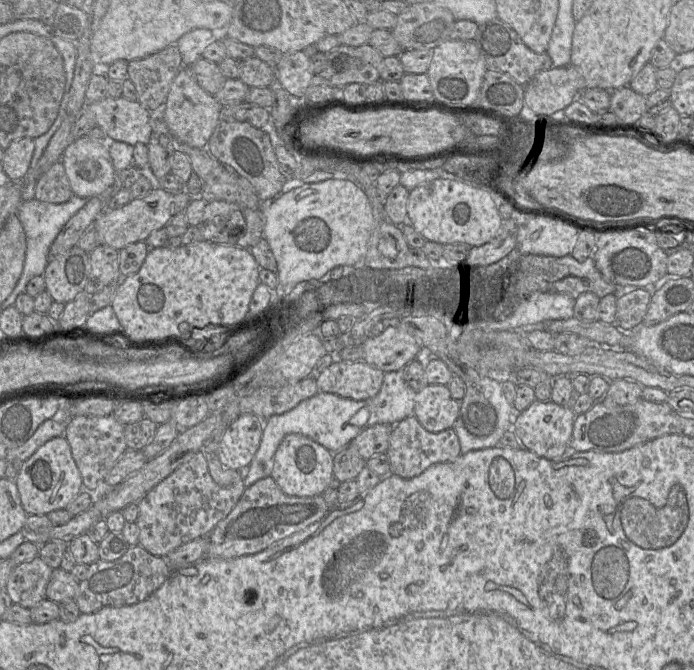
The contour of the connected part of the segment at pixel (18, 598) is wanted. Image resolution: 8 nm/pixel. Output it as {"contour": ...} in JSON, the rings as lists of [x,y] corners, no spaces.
{"contour":[[[39,556],[14,566],[5,587],[12,602],[30,609],[47,599],[46,589],[52,571]]]}

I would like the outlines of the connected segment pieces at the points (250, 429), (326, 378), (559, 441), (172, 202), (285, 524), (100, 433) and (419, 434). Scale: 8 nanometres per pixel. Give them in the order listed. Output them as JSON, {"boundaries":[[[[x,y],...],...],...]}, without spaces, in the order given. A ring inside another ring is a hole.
{"boundaries":[[[[252,413],[239,415],[226,429],[220,441],[221,462],[245,473],[259,449],[264,420]]],[[[336,357],[336,361],[321,372],[316,383],[319,392],[362,401],[378,394],[384,374],[365,361],[343,361]]],[[[536,399],[527,409],[515,413],[512,430],[522,447],[548,460],[563,461],[562,456],[572,438],[575,416],[571,409],[558,405],[552,400]]],[[[160,187],[152,190],[141,198],[132,199],[123,207],[104,209],[93,224],[101,245],[116,250],[139,242],[146,241],[153,231],[164,228],[173,216],[184,212],[192,197],[186,191],[170,192]]],[[[271,476],[265,477],[247,487],[227,517],[214,527],[209,536],[202,536],[209,539],[207,558],[232,559],[257,554],[273,544],[306,529],[322,519],[328,511],[329,507],[321,495],[314,497],[289,496],[280,489]]],[[[113,415],[104,417],[77,416],[66,423],[64,437],[70,444],[72,456],[83,479],[83,487],[99,495],[104,478],[127,451],[125,426]]],[[[411,415],[394,425],[386,454],[390,461],[390,474],[411,479],[434,464],[457,459],[461,455],[461,449],[458,436],[452,427],[432,433],[426,430],[414,415]]]]}

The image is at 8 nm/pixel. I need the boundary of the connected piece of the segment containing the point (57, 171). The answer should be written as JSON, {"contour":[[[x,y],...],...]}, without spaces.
{"contour":[[[57,161],[37,181],[35,199],[48,203],[64,203],[73,192],[62,161]]]}

